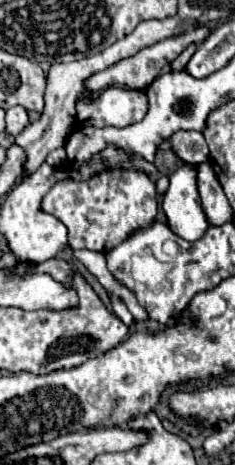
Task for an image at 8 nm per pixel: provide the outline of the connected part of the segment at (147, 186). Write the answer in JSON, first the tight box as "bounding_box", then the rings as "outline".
{"bounding_box":[42,169,158,251],"outline":[[[104,169],[88,181],[62,179],[42,199],[42,209],[62,221],[68,229],[72,249],[110,251],[142,225],[150,225],[158,211],[156,185],[136,169]]]}

